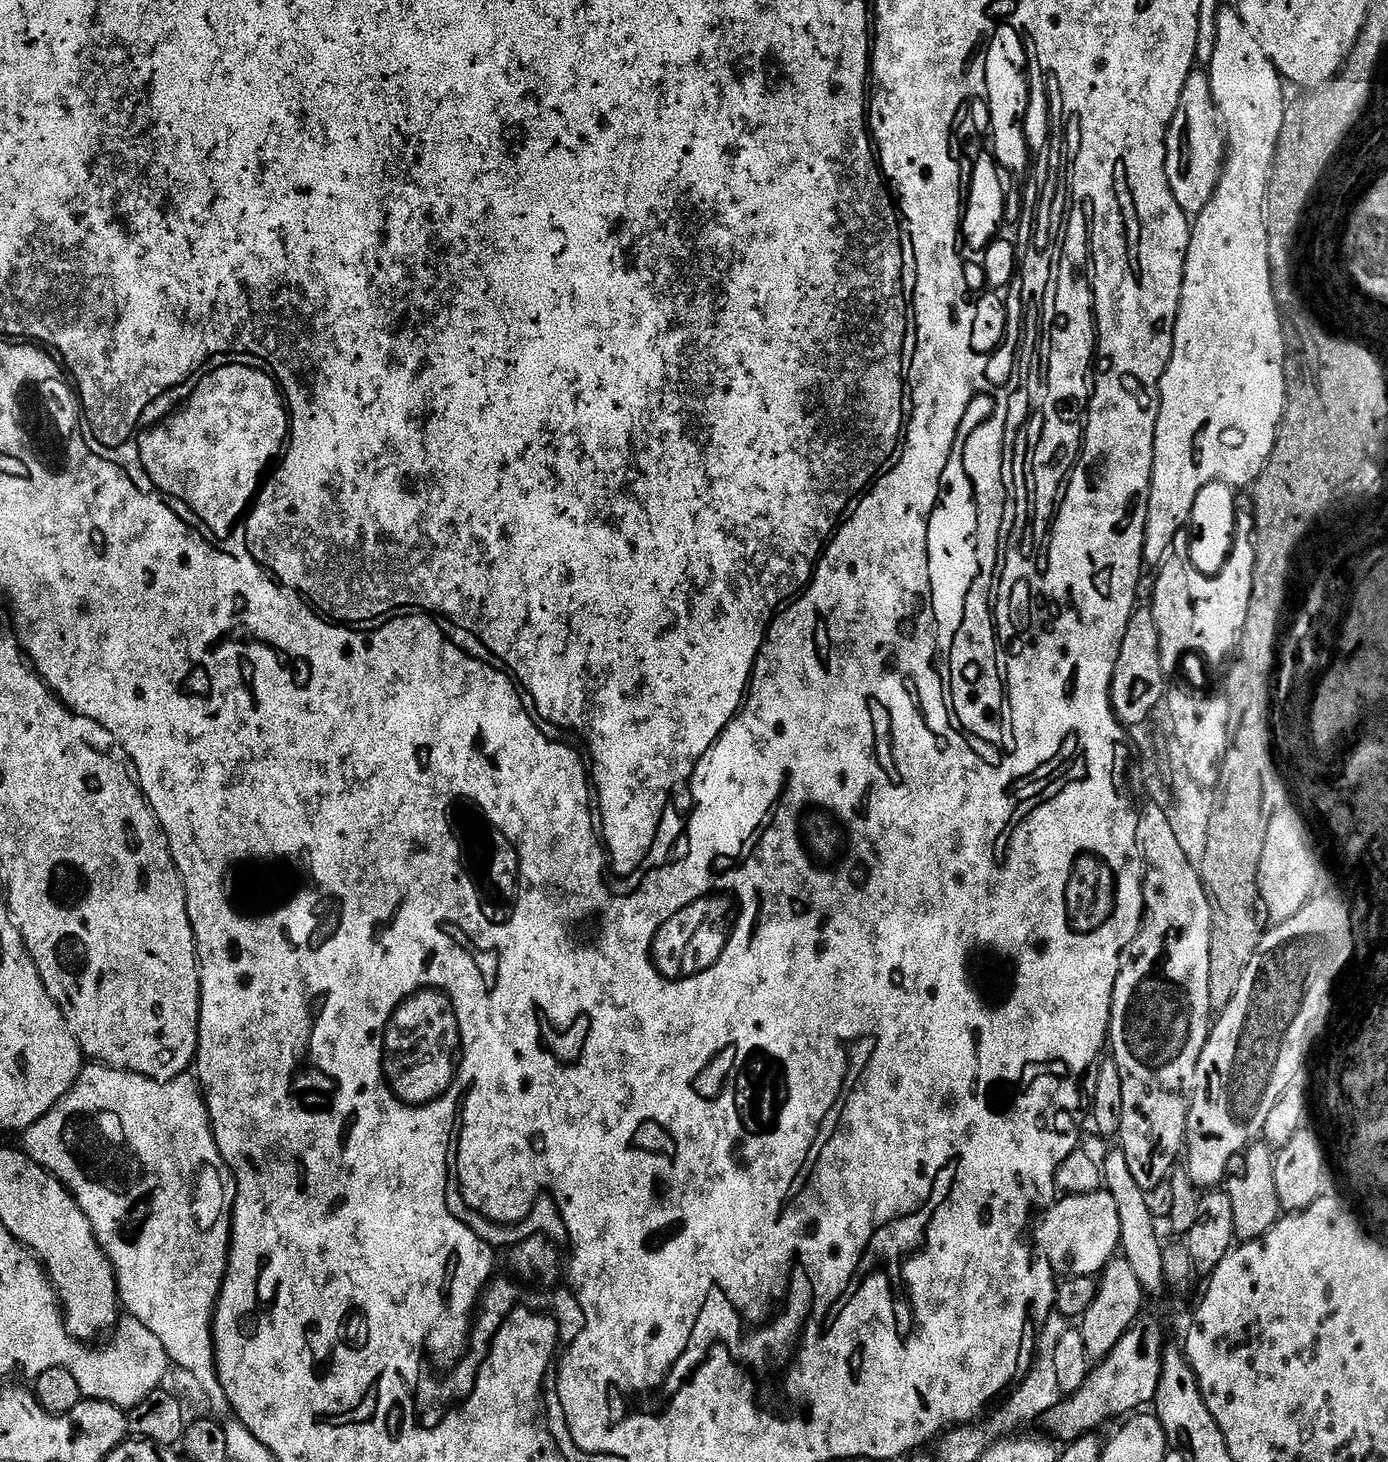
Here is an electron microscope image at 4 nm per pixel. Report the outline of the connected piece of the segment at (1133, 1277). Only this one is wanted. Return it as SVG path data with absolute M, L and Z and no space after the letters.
M1113 1258L1098 1276L1099 1288L1096 1300L1082 1315L1082 1335L1084 1349L1089 1357L1103 1358L1111 1352L1124 1333L1136 1323L1141 1315L1146 1290L1140 1285L1138 1274L1130 1270L1130 1262L1123 1258Z

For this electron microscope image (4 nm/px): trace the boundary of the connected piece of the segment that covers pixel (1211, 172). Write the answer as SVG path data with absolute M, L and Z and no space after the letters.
M1200 70L1193 71L1180 95L1178 110L1168 128L1166 142L1166 178L1174 194L1174 202L1190 218L1194 218L1210 202L1220 181L1226 155L1226 137L1212 101L1212 88L1207 75Z

